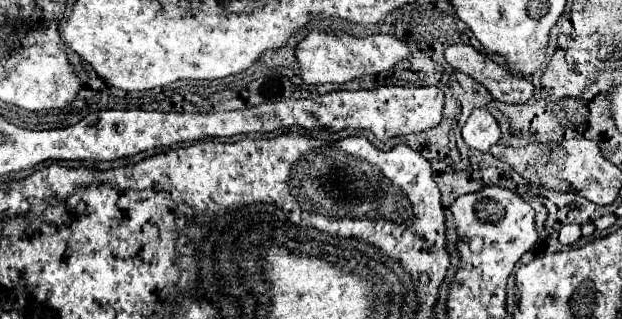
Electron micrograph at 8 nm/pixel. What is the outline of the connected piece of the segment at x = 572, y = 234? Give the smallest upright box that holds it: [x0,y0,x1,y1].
[559,224,582,246]

